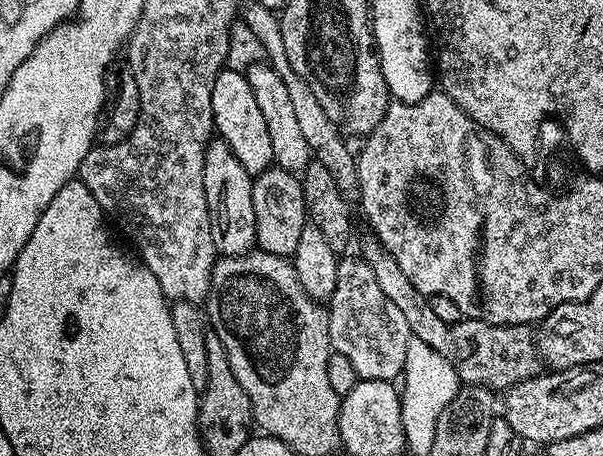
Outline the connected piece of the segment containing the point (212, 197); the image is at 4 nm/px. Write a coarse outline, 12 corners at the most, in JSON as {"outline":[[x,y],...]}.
{"outline":[[229,143],[205,151],[216,254],[252,252],[253,175]]}

